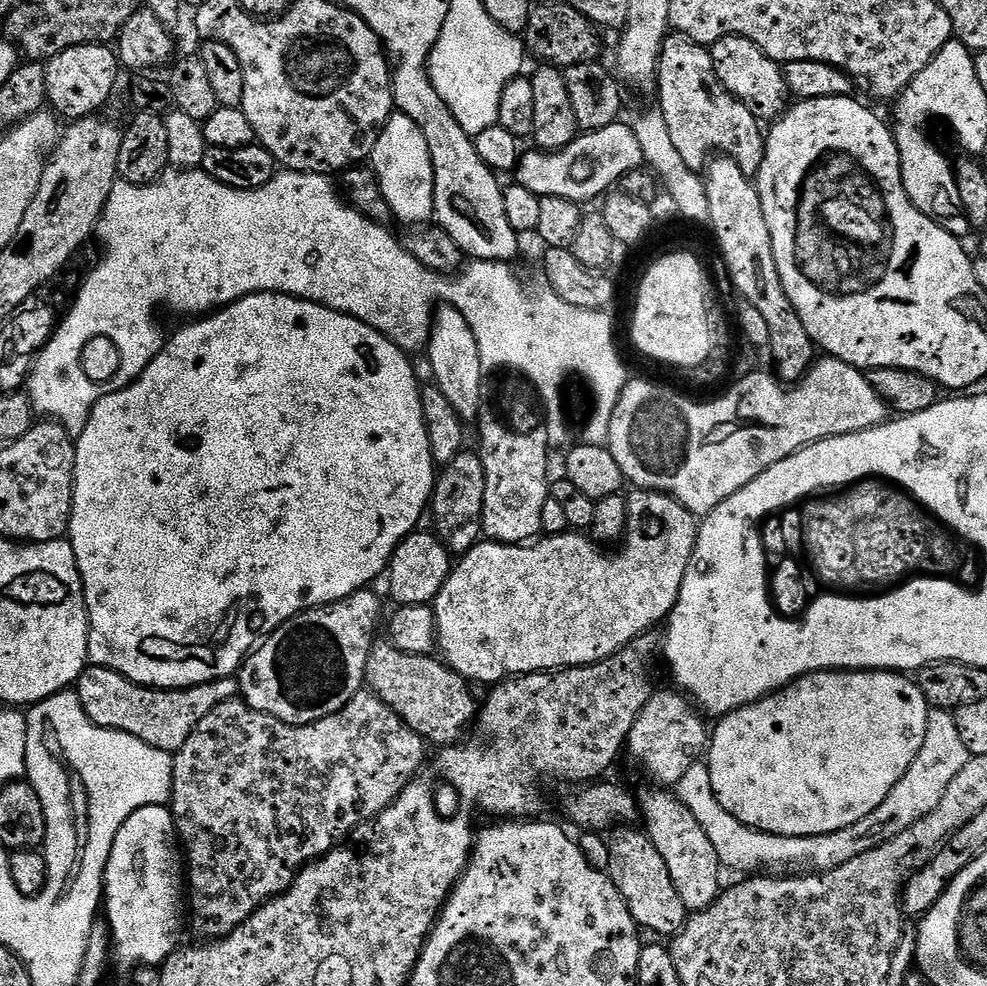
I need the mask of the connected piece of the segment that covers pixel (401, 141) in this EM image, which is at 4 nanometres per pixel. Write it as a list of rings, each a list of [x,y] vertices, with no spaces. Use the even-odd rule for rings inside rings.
[[[393,111],[392,117],[386,122],[384,129],[380,131],[378,142],[374,146],[370,157],[370,170],[376,176],[382,198],[388,204],[389,213],[397,216],[408,226],[424,226],[434,216],[434,162],[430,162],[430,146],[426,146],[426,137],[422,130],[418,130],[415,122],[410,122],[406,114]]]

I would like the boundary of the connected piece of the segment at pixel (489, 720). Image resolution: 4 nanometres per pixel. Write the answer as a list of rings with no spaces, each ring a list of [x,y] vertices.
[[[645,634],[639,636],[637,640],[631,640],[620,652],[615,652],[610,658],[606,658],[597,664],[587,664],[581,668],[562,668],[554,672],[531,672],[525,676],[514,676],[507,680],[501,680],[499,684],[491,689],[492,692],[478,708],[478,715],[474,721],[474,732],[476,728],[476,740],[469,739],[467,742],[461,742],[451,746],[444,746],[439,749],[436,756],[436,772],[441,777],[443,783],[456,789],[460,795],[461,805],[472,808],[481,808],[488,818],[536,818],[540,812],[540,788],[536,783],[540,776],[549,776],[552,780],[580,780],[576,782],[596,782],[601,779],[600,776],[616,760],[619,752],[625,751],[628,735],[638,718],[638,714],[650,702],[654,691],[652,685],[652,672],[648,669],[648,659],[652,655],[657,655],[658,640],[655,635]]]

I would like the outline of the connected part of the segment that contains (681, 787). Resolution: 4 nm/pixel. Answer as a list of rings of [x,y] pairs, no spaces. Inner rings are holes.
[[[947,708],[931,709],[926,722],[926,738],[922,738],[922,750],[918,750],[918,758],[910,762],[910,770],[902,774],[898,786],[894,786],[894,790],[886,794],[886,802],[882,802],[882,806],[878,806],[874,814],[866,814],[862,822],[846,826],[846,830],[834,830],[830,834],[817,836],[775,836],[769,832],[760,832],[756,828],[748,828],[742,822],[738,822],[734,814],[730,814],[716,801],[710,782],[710,770],[704,762],[697,762],[690,766],[690,770],[686,770],[686,774],[682,774],[682,778],[674,786],[674,795],[686,806],[686,810],[690,810],[690,814],[694,814],[694,818],[698,818],[698,826],[706,830],[706,835],[709,836],[714,850],[718,850],[718,858],[725,869],[733,868],[736,872],[744,872],[740,874],[780,874],[783,873],[780,872],[783,868],[789,868],[787,871],[792,874],[815,874],[829,872],[842,866],[842,862],[850,862],[850,858],[858,858],[858,854],[866,854],[866,850],[885,840],[892,840],[898,834],[902,834],[902,830],[914,826],[918,818],[926,818],[926,814],[930,814],[930,810],[934,810],[934,806],[942,802],[942,794],[946,794],[950,782],[954,782],[956,775],[962,771],[962,766],[966,766],[968,758],[966,742],[962,742],[962,734],[958,734],[955,715]]]

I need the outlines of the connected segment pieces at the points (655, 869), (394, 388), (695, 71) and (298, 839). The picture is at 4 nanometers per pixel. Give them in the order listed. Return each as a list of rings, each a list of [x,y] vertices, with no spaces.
[[[620,826],[611,833],[608,840],[610,858],[606,871],[618,894],[622,894],[636,925],[645,933],[657,932],[660,936],[671,938],[684,928],[690,915],[689,910],[682,906],[682,898],[678,898],[674,882],[670,882],[670,870],[666,870],[662,854],[654,850],[654,842],[650,842],[643,831],[635,832],[634,829],[632,826]]]
[[[259,292],[257,296],[247,296],[236,300],[203,318],[193,319],[185,328],[180,328],[172,337],[167,337],[159,354],[146,366],[146,370],[137,380],[124,388],[106,394],[92,408],[82,434],[75,437],[76,457],[74,458],[74,478],[72,479],[72,517],[68,523],[67,539],[70,541],[76,559],[76,568],[80,572],[80,581],[84,587],[84,609],[88,611],[88,658],[95,667],[109,668],[122,674],[136,684],[146,688],[189,688],[195,684],[205,684],[211,680],[231,677],[244,663],[249,652],[257,642],[263,641],[278,626],[294,618],[307,608],[319,608],[321,604],[333,604],[350,594],[367,589],[371,580],[385,575],[392,563],[392,555],[410,533],[417,531],[420,515],[425,515],[432,499],[432,490],[436,486],[437,465],[432,463],[428,431],[425,428],[420,394],[422,384],[416,381],[416,372],[412,369],[409,353],[400,348],[390,338],[378,330],[366,326],[358,318],[346,312],[336,312],[324,304],[315,304],[309,300],[300,300],[296,296],[284,296],[280,292]]]
[[[677,31],[665,36],[660,51],[660,65],[656,67],[655,88],[660,95],[658,107],[662,118],[666,118],[666,130],[674,141],[674,150],[678,150],[678,158],[682,158],[686,166],[700,170],[705,167],[710,154],[723,154],[734,161],[749,178],[755,177],[764,157],[765,129],[741,100],[734,98],[720,85],[720,79],[714,70],[712,53],[705,45],[694,42],[694,38]]]
[[[370,690],[357,692],[355,698],[338,714],[330,714],[330,718],[322,718],[313,724],[287,724],[270,714],[254,710],[242,698],[227,700],[214,706],[214,710],[210,710],[210,714],[206,714],[206,718],[202,718],[202,722],[194,726],[190,738],[186,738],[186,742],[182,742],[180,749],[172,756],[170,807],[176,823],[178,844],[186,861],[186,904],[187,907],[192,907],[192,932],[200,936],[196,938],[211,942],[222,936],[229,936],[239,924],[245,924],[267,900],[272,900],[287,890],[301,868],[332,851],[332,839],[339,834],[340,828],[344,834],[351,834],[365,820],[372,820],[379,812],[386,810],[386,806],[393,804],[398,794],[402,794],[404,787],[417,779],[416,771],[424,764],[424,748],[426,749],[426,742],[422,737],[410,730],[410,726],[406,726],[406,722],[402,722],[402,718],[398,718],[398,714],[394,714],[394,710]]]

